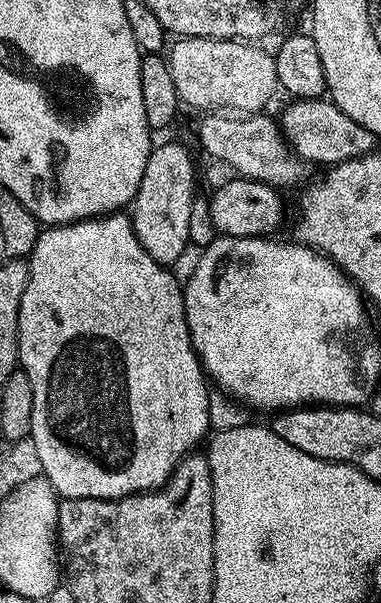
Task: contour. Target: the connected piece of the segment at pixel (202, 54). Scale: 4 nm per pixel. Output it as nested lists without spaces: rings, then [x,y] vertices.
[[[183,37],[174,40],[172,45],[167,53],[169,70],[171,79],[175,79],[177,96],[184,104],[186,101],[200,111],[224,109],[238,113],[256,113],[266,108],[265,104],[272,99],[273,92],[278,92],[277,62],[272,52],[264,53],[260,49],[260,44],[246,43],[241,39],[220,41],[210,37]]]

